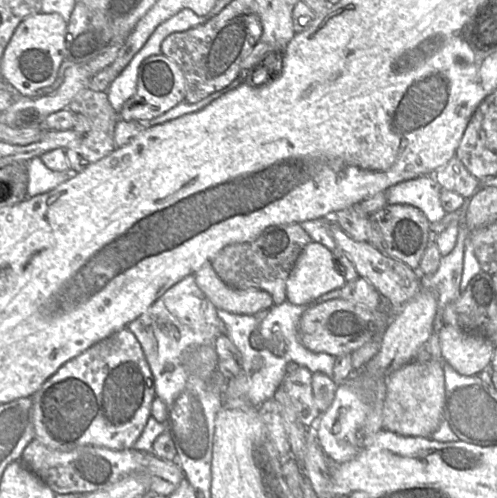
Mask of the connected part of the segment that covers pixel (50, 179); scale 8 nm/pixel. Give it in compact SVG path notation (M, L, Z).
M35 157L27 161L27 168L27 197L34 197L49 192L67 181L73 174L71 171L58 172L49 169L40 157Z

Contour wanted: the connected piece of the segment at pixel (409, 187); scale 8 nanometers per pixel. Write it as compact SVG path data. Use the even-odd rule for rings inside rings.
M429 175L398 183L384 192L387 204L412 205L432 224L446 215L440 201L441 189L435 178Z

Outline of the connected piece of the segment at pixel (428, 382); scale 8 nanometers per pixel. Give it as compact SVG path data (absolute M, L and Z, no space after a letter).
M411 361L385 379L382 429L401 436L431 438L443 419L445 380L443 361Z

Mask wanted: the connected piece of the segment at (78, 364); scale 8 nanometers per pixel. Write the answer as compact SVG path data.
M125 327L66 362L34 393L34 439L59 451L70 451L81 446L98 446L111 450L131 449L151 416L154 399L154 380L148 362L139 342Z

